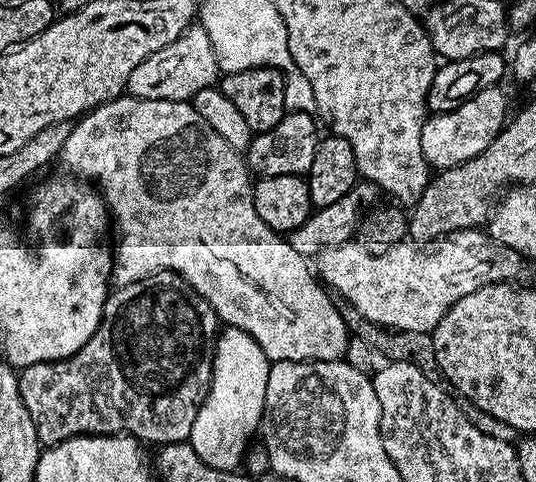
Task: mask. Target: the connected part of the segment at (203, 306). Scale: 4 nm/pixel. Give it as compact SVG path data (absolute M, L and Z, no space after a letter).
M156 273L138 283L119 286L109 296L108 302L105 303L104 320L100 322L98 331L94 331L94 335L86 343L86 347L82 347L77 353L61 361L43 361L42 363L27 365L26 368L19 370L22 402L25 403L30 417L34 421L41 446L61 445L62 442L69 441L72 437L110 437L113 435L135 437L141 443L153 441L153 446L156 447L188 441L194 431L194 419L198 419L198 411L210 391L210 383L212 382L212 352L208 350L208 341L204 345L204 339L202 339L204 329L200 323L200 319L206 313L208 313L206 331L218 329L218 318L216 312L210 307L210 303L205 297L195 293L177 273Z

